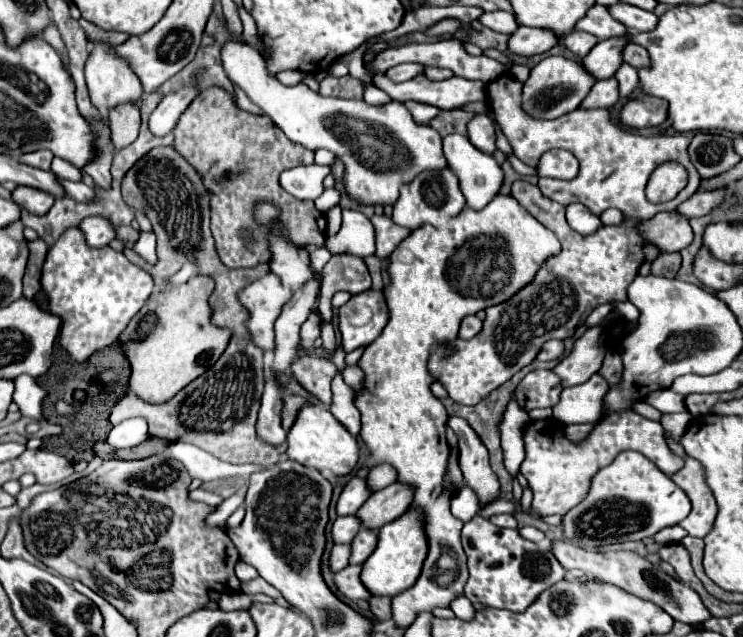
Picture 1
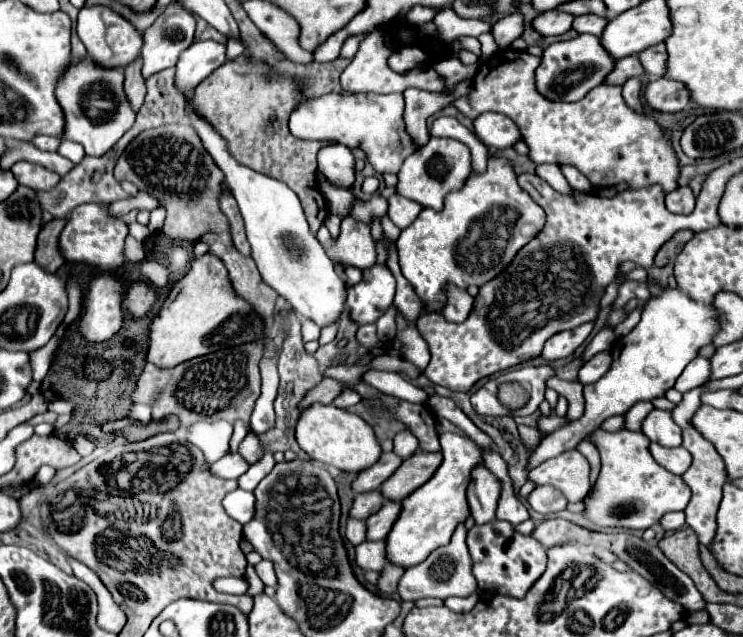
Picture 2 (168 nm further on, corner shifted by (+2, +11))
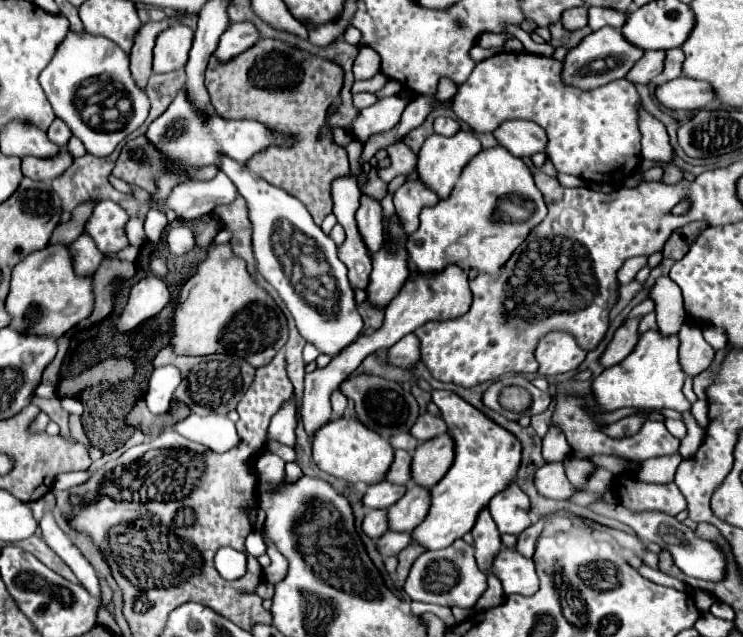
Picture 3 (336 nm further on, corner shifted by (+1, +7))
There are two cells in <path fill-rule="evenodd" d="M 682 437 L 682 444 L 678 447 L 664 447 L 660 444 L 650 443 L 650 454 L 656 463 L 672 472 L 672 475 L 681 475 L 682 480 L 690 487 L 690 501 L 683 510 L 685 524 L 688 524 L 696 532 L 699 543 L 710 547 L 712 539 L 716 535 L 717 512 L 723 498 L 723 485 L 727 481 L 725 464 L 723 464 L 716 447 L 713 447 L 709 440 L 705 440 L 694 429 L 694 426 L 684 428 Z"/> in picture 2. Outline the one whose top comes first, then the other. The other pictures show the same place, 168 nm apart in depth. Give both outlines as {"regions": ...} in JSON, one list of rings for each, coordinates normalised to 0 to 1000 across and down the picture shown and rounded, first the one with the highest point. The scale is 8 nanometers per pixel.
{"regions":[[[[930,667],[926,672],[921,672],[918,675],[918,686],[917,700],[923,703],[931,717],[930,730],[917,746],[918,754],[921,754],[922,760],[930,769],[929,786],[926,786],[922,801],[919,801],[922,823],[926,823],[937,835],[941,852],[956,859],[958,846],[964,840],[965,804],[973,782],[973,761],[978,755],[976,728],[973,728],[973,722],[970,722],[964,702],[960,702],[960,697],[954,691],[949,691],[934,673],[934,669]]],[[[873,697],[875,713],[890,733],[896,735],[904,746],[918,746],[930,730],[929,710],[919,700],[894,702],[888,697]]]]}

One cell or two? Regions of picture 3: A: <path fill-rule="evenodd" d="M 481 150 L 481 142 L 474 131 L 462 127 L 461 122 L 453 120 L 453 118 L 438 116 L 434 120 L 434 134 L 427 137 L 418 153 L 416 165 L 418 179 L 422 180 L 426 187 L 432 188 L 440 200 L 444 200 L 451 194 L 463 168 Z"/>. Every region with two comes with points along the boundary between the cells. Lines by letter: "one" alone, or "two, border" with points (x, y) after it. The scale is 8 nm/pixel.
A: two, border (462, 127), (452, 135), (447, 136), (434, 133)

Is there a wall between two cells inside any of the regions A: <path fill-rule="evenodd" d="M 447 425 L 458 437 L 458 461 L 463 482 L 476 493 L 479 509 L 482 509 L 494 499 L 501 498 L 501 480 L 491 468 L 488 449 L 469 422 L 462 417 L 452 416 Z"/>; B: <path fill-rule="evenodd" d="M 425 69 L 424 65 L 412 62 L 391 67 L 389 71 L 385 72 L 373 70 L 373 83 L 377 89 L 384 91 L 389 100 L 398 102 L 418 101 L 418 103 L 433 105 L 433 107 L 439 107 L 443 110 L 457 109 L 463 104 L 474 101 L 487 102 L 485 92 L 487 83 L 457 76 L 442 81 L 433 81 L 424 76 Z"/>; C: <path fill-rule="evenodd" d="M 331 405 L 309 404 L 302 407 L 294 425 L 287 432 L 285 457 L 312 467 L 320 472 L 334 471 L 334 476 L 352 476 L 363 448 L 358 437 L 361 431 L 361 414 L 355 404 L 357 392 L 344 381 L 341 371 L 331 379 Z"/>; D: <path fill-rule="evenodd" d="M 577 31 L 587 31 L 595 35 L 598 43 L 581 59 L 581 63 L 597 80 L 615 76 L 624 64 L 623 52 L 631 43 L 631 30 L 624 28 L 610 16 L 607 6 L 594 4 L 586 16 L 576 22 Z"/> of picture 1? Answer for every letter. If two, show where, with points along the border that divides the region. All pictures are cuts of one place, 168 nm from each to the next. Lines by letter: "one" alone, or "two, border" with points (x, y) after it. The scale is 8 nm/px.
A: one
B: two, border (385, 72), (394, 82), (402, 82), (422, 74)
C: two, border (329, 408), (329, 411), (357, 437)
D: two, border (626, 29), (619, 35), (599, 40)

